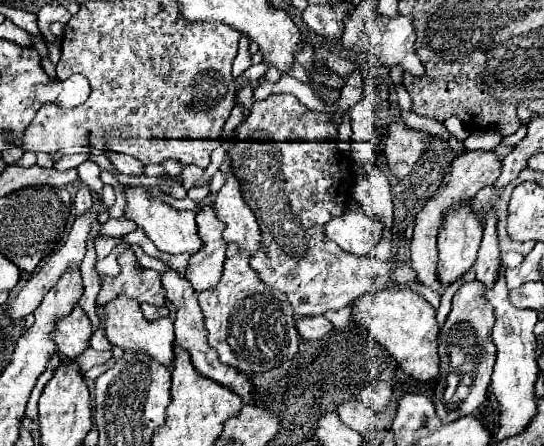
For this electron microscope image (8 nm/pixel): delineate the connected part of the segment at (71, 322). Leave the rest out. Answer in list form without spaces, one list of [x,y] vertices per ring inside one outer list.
[[[77,305],[67,317],[57,321],[51,339],[57,345],[57,351],[65,357],[79,357],[89,343],[91,337],[91,323],[85,311]]]

